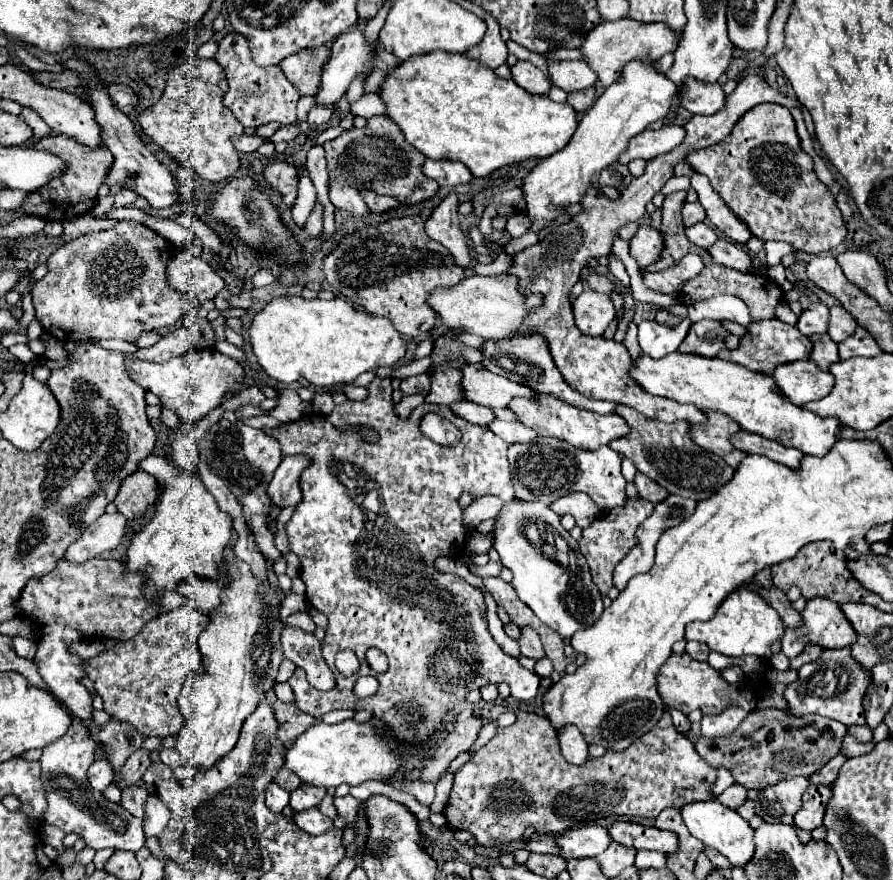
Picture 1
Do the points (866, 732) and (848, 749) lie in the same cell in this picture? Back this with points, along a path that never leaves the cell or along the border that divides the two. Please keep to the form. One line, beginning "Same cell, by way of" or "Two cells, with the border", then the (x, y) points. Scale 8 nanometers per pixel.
Two cells, with the border (847, 734), (849, 734), (852, 738), (855, 738), (856, 741), (858, 741), (859, 743), (873, 742)

